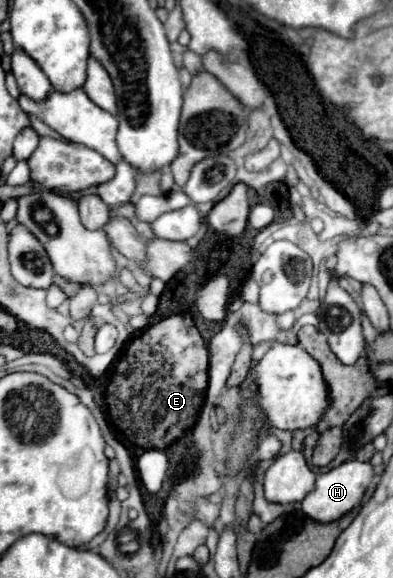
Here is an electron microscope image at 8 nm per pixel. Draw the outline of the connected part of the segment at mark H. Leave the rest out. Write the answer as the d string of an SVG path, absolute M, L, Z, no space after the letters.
M349 459L349 461L341 463L339 467L335 467L335 469L317 477L315 489L311 493L307 493L307 497L301 501L303 513L309 515L315 521L323 521L323 523L335 521L339 517L343 517L345 513L349 513L363 499L371 481L373 481L371 463L363 463L359 459Z

